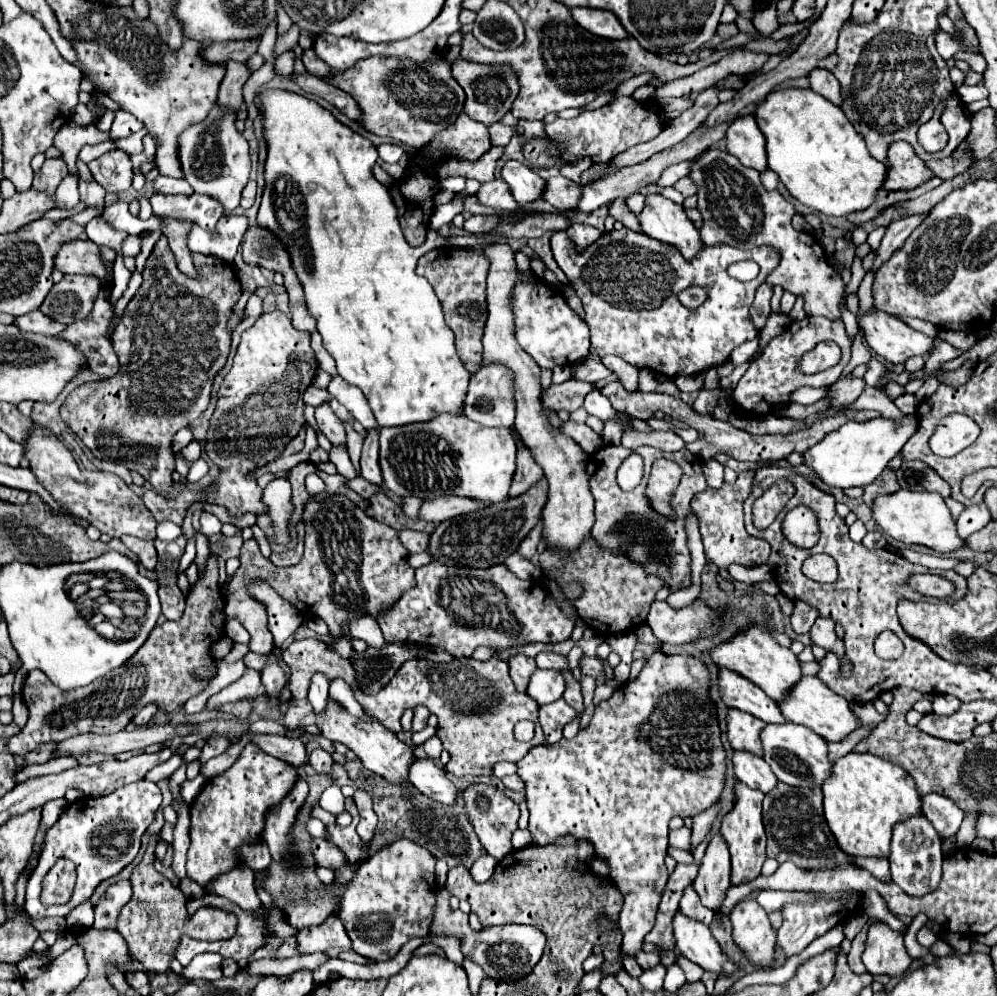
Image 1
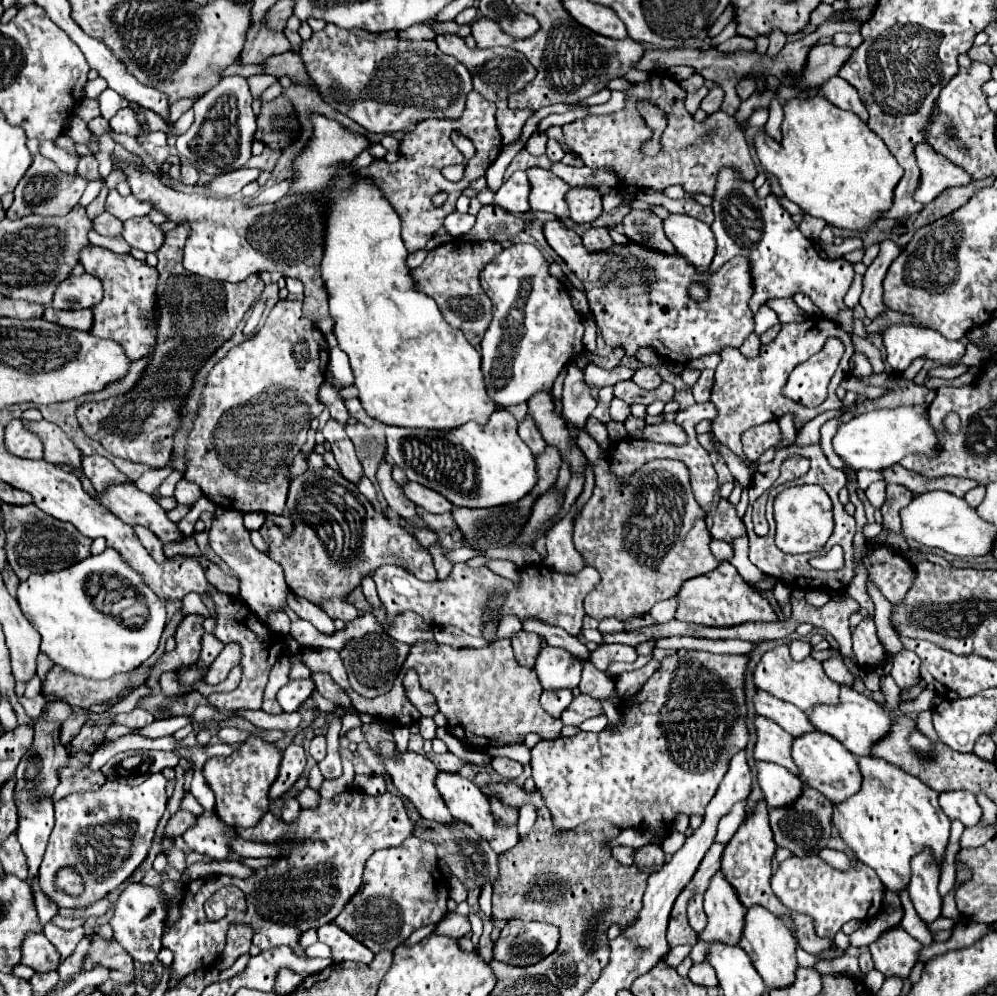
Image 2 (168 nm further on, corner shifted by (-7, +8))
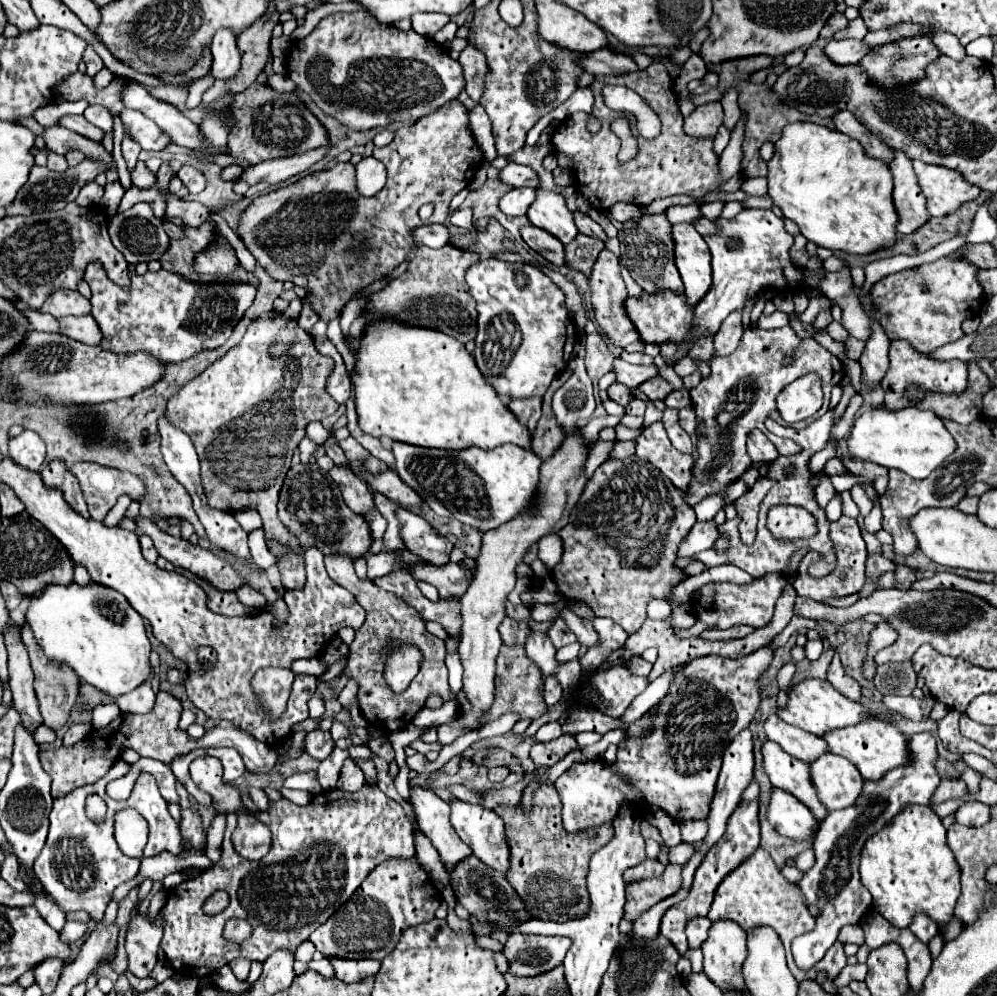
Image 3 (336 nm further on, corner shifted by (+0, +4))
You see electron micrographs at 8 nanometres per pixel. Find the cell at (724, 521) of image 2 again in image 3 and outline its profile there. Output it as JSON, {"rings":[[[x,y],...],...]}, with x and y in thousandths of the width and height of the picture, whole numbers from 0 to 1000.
{"rings":[[[715,521],[697,525],[697,529],[693,531],[693,537],[689,537],[689,541],[685,543],[685,549],[681,551],[681,559],[699,557],[707,551],[713,551],[719,539],[721,539],[721,527]]]}

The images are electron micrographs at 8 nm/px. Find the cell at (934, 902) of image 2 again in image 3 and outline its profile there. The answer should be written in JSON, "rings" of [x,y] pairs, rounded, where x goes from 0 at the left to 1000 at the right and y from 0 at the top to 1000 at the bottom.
{"rings":[[[920,917],[920,919],[916,921],[916,925],[912,927],[912,935],[914,935],[920,943],[924,943],[926,947],[932,947],[932,943],[942,937],[942,931],[940,931],[940,927],[938,927],[932,919]]]}

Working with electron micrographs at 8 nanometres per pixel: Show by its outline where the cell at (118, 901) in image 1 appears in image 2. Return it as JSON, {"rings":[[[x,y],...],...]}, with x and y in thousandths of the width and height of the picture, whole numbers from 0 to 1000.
{"rings":[[[164,885],[156,891],[144,887],[130,887],[114,907],[114,921],[110,925],[114,943],[134,961],[138,967],[154,967],[162,953],[162,937],[166,933],[166,915],[179,905],[179,885]]]}

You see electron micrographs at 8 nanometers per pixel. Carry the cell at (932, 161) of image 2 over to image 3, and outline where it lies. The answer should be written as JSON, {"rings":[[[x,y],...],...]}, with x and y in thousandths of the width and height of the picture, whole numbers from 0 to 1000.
{"rings":[[[922,160],[916,162],[918,176],[922,180],[922,188],[930,198],[932,216],[950,216],[958,212],[964,204],[978,200],[984,190],[970,184],[962,172],[954,172],[950,168],[932,166]]]}

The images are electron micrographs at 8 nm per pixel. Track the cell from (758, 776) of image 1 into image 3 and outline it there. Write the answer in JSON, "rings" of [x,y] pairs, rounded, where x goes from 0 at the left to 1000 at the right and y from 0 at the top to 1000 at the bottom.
{"rings":[[[773,790],[769,808],[769,824],[787,840],[809,842],[817,834],[819,822],[813,814],[795,798],[781,790]]]}

